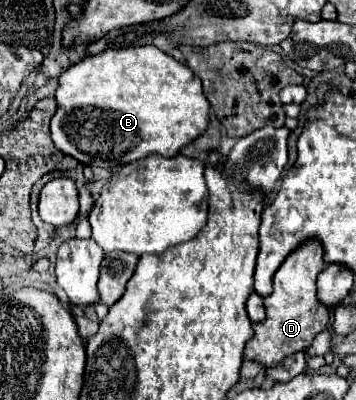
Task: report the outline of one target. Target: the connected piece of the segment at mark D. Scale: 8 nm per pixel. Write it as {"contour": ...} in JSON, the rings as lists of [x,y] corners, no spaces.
{"contour":[[[311,240],[299,246],[291,256],[281,264],[273,276],[273,292],[265,298],[265,322],[255,322],[255,336],[245,344],[245,358],[259,362],[265,368],[277,366],[285,356],[307,350],[311,340],[325,330],[329,322],[327,306],[319,304],[315,298],[315,280],[317,274],[325,268],[323,248],[319,242]]]}

